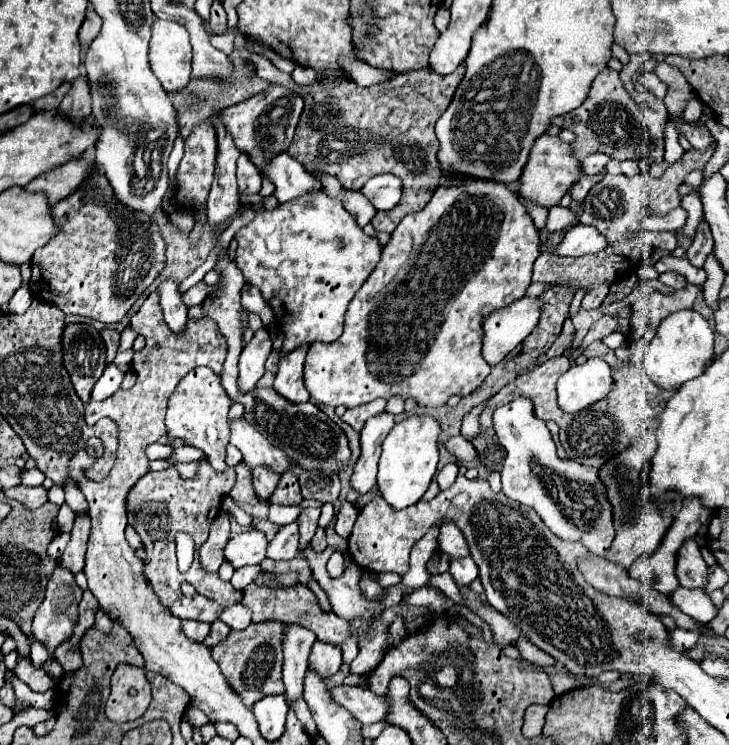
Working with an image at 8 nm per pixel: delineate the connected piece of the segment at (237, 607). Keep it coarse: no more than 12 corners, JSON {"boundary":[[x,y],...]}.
{"boundary":[[242,604],[224,608],[220,620],[228,626],[246,628],[250,610]]}

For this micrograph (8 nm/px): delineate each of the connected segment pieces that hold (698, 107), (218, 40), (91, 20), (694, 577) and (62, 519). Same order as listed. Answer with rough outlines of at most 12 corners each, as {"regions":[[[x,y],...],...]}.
{"regions":[[[698,98],[688,100],[682,118],[688,122],[700,118],[702,102]],[[212,34],[210,44],[224,54],[232,52],[234,34]],[[94,10],[86,12],[86,20],[78,32],[82,44],[98,36],[102,26]],[[694,538],[676,554],[684,588],[708,584],[708,564]],[[68,504],[58,512],[60,530],[70,534],[74,512]]]}

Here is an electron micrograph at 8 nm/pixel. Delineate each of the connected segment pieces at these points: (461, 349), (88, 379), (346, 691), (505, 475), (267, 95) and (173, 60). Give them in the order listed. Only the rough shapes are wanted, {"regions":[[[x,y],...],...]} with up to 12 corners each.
{"regions":[[[444,174],[312,342],[316,402],[442,406],[490,374],[482,318],[540,234]],[[66,324],[62,354],[76,394],[88,402],[106,366],[90,324]],[[328,688],[362,724],[386,720],[388,704],[372,690]],[[530,398],[494,412],[502,492],[606,558],[598,470],[558,458]],[[272,84],[218,118],[256,168],[288,152],[298,94]],[[156,18],[150,68],[164,90],[190,80],[192,48],[178,22]]]}

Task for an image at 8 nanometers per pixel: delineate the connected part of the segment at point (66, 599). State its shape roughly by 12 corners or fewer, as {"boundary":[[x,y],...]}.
{"boundary":[[54,568],[38,606],[32,636],[50,652],[78,618],[82,588]]}

